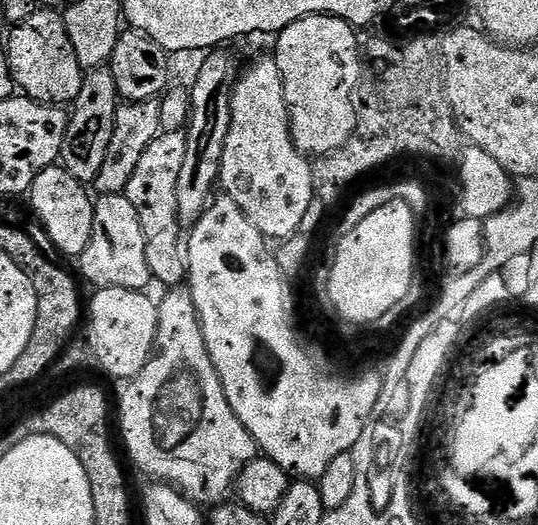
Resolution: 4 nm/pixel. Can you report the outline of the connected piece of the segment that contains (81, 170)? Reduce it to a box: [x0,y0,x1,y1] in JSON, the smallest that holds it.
[60,67,119,184]

